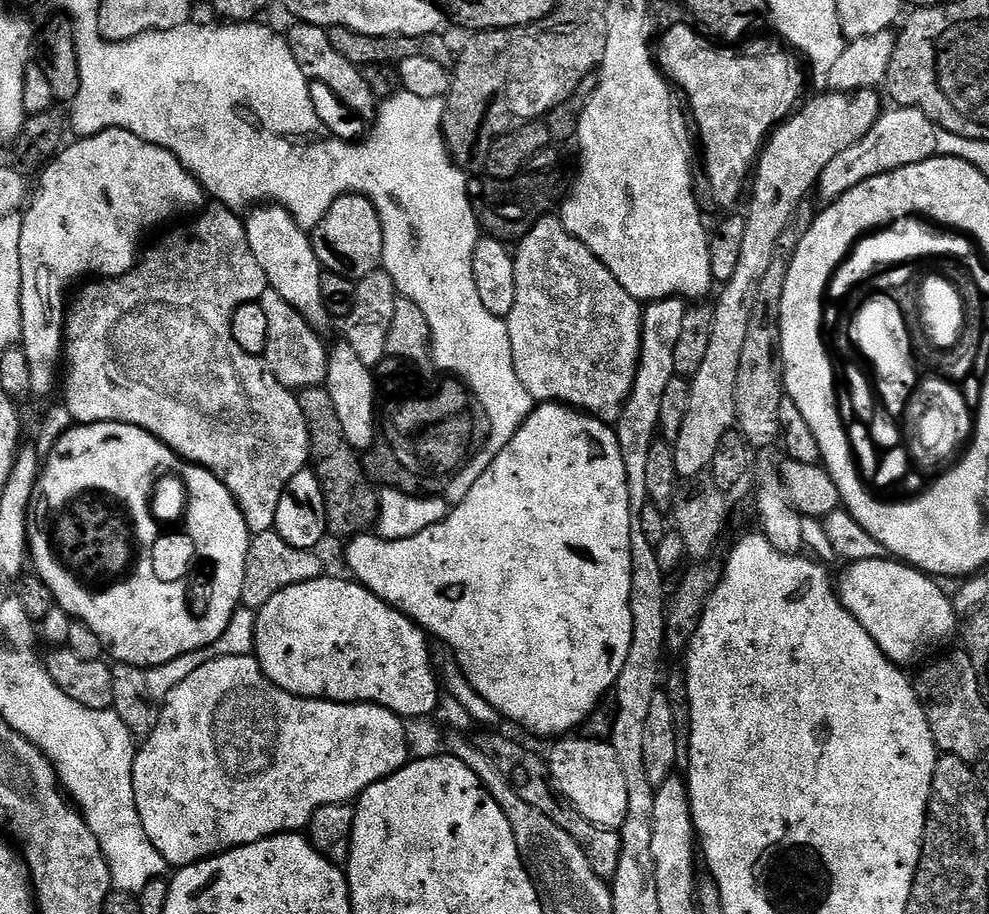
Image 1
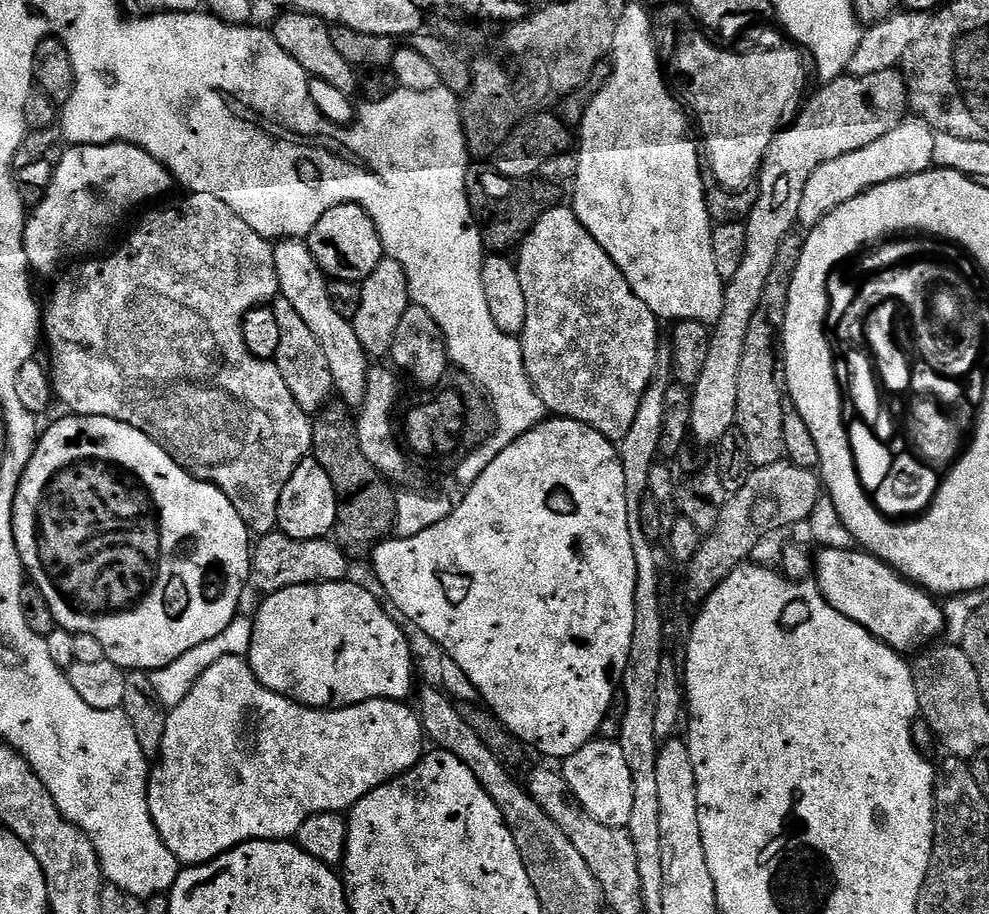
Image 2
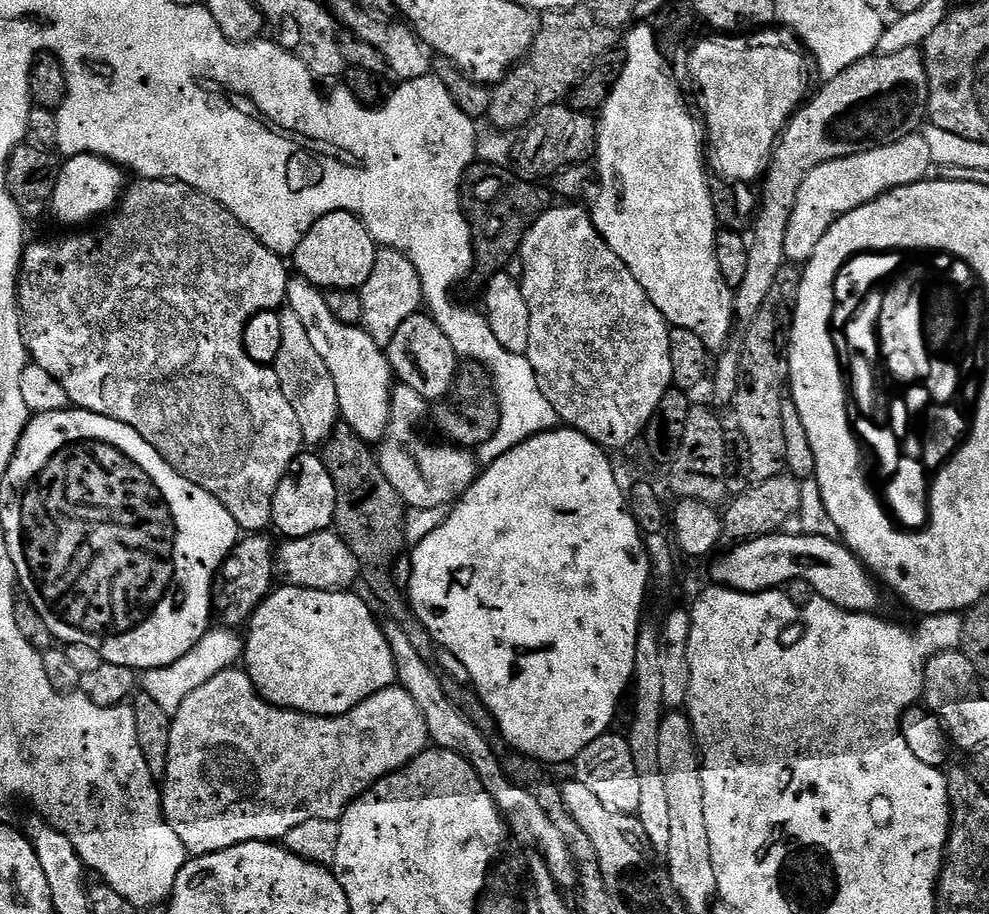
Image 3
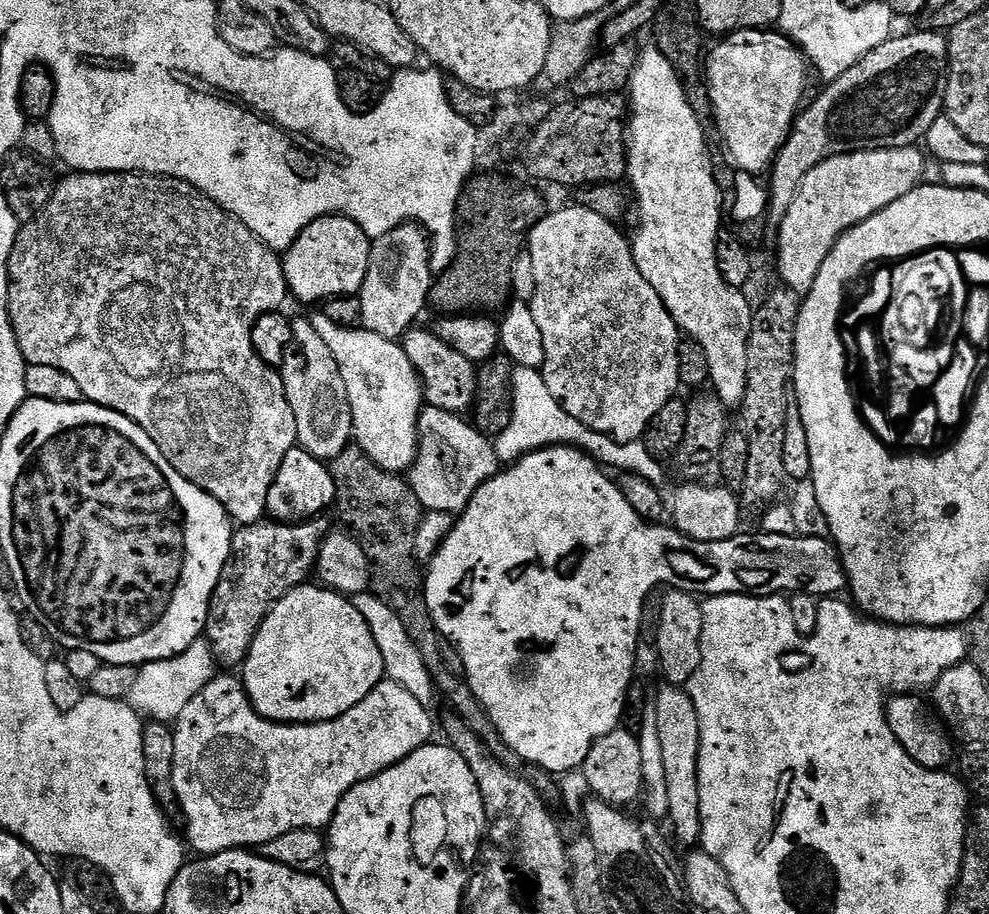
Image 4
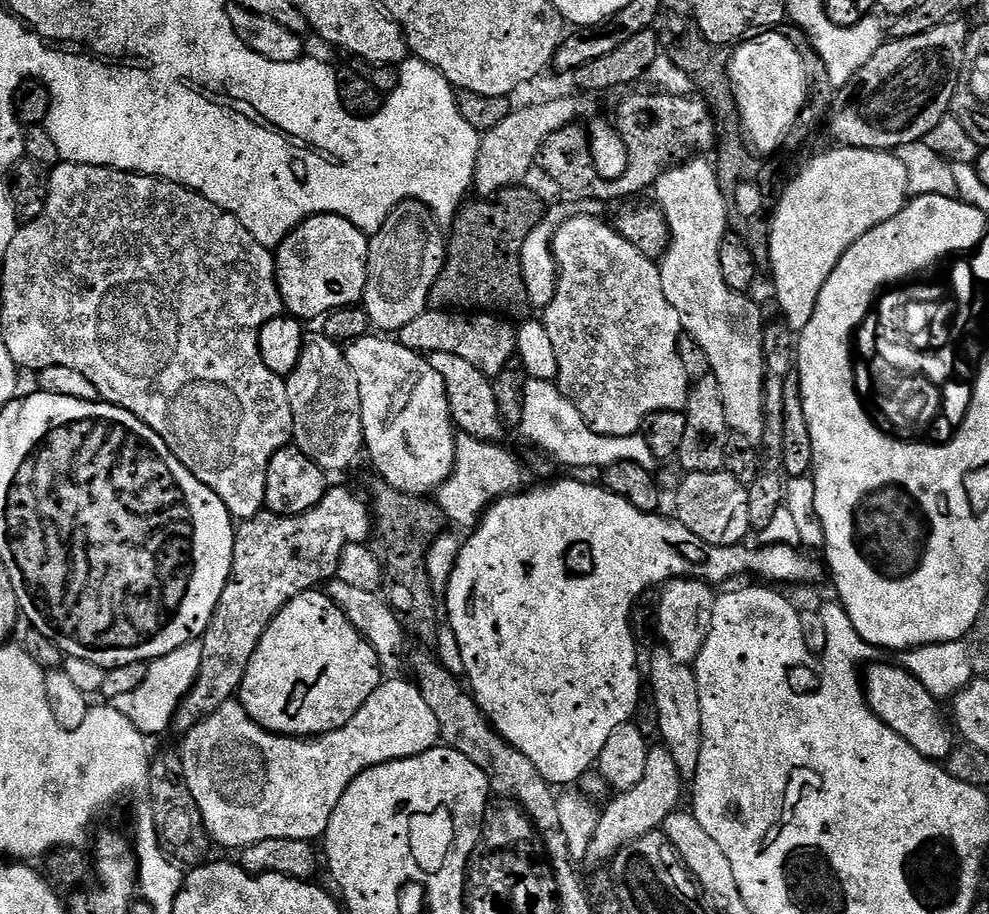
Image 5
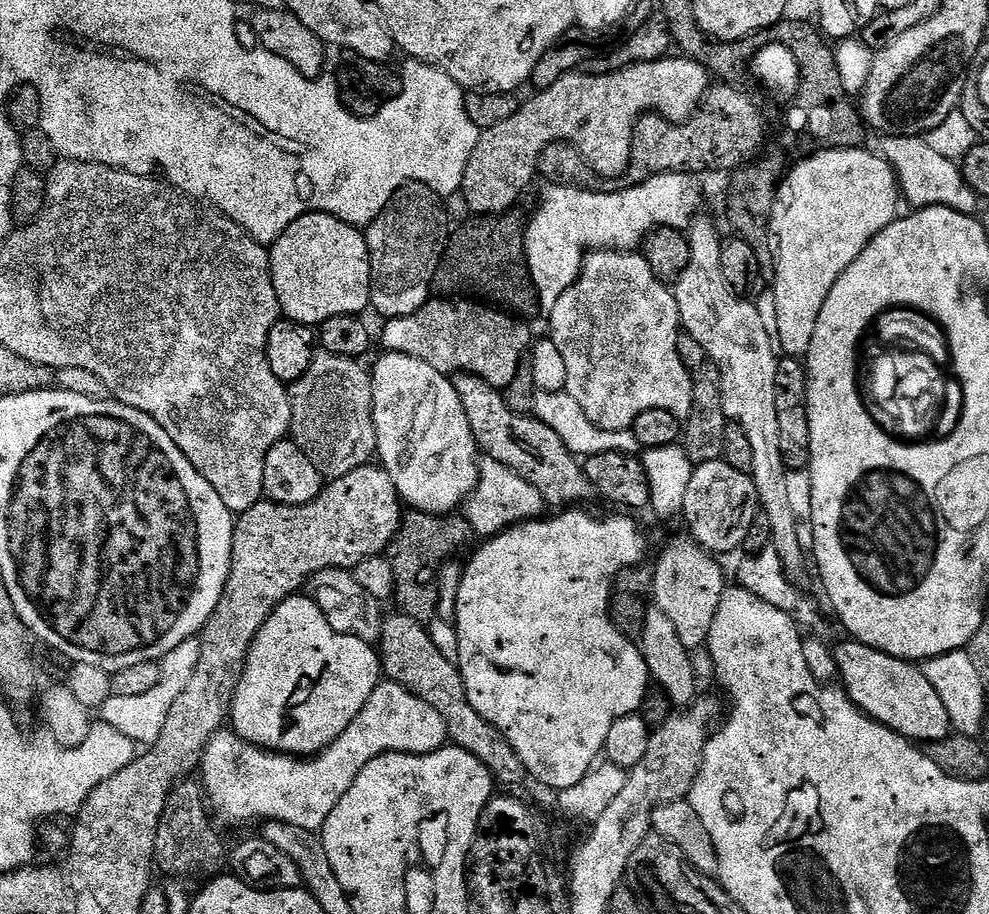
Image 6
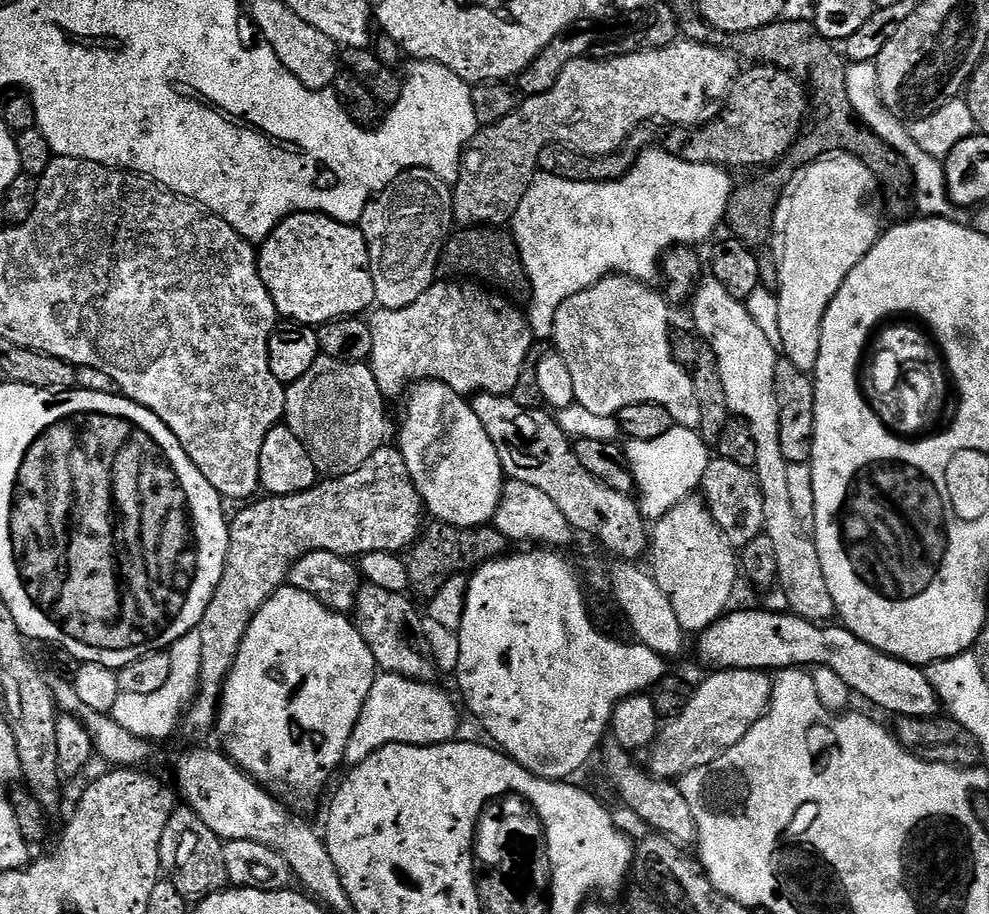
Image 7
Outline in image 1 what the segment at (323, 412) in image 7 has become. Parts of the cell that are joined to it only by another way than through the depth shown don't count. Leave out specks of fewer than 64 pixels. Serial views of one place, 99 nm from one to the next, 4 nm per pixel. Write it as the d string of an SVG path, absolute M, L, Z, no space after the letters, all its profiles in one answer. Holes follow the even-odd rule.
M269 290L258 302L266 313L266 322L270 329L266 334L266 350L262 359L274 374L274 378L278 378L278 382L293 390L321 387L328 378L329 353L326 344L324 348L320 341L321 333L311 328L306 318L302 318L302 314L298 314L298 310L294 310L294 306L290 306L290 302L282 298L282 294Z

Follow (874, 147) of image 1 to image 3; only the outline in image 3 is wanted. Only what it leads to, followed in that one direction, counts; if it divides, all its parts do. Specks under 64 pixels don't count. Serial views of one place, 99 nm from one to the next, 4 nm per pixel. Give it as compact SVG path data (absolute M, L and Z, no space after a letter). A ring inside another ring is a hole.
M913 134L893 144L884 144L881 148L869 148L866 152L856 152L846 158L838 158L830 162L822 162L822 166L814 166L810 174L800 183L796 201L790 214L790 226L786 226L786 257L792 262L807 262L814 254L818 242L830 230L832 223L839 216L850 214L850 210L858 210L858 206L877 200L883 192L892 192L895 188L916 184L925 179L934 165L930 158L930 146L926 146L923 134Z

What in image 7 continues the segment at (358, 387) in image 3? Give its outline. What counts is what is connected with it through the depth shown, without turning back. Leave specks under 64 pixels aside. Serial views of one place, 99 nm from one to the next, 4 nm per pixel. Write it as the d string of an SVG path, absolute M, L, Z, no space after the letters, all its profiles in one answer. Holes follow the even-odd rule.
M422 380L411 385L407 400L404 421L400 424L398 447L406 470L424 500L427 515L441 524L459 528L483 528L491 525L496 519L506 477L498 458L498 450L494 450L494 442L490 442L490 434L486 434L486 426L482 426L478 414L474 414L471 403L459 396L449 384L437 380Z

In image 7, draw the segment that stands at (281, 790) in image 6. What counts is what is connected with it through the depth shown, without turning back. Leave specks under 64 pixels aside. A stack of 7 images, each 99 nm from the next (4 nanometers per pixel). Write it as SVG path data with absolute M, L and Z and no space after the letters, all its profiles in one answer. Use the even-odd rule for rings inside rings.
M377 675L374 686L370 690L370 698L366 698L366 706L362 706L362 714L354 726L354 734L350 734L348 749L344 755L349 765L361 764L370 754L382 750L391 744L447 744L457 739L456 731L460 728L460 716L456 713L456 704L432 682L411 680L405 676Z

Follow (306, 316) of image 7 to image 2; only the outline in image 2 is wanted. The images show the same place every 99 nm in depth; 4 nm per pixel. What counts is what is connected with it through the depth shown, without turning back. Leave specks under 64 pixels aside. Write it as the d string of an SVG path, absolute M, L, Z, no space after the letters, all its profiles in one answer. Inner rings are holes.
M339 204L326 210L326 214L318 218L318 226L314 226L312 233L306 237L306 243L316 265L332 280L363 282L374 274L374 270L386 258L370 214L366 214L366 210L357 204Z

